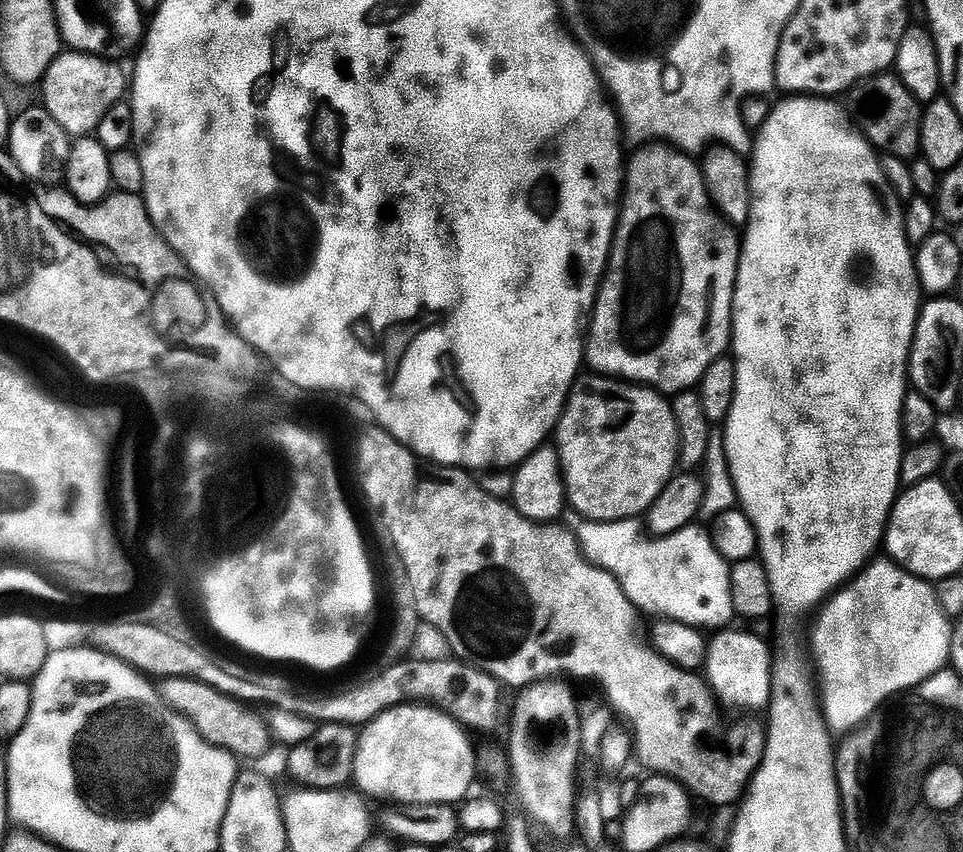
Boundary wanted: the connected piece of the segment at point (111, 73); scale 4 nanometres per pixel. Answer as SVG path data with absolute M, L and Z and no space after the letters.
M65 50L61 52L60 57L52 63L50 70L46 70L42 81L42 89L44 88L44 100L42 106L56 121L58 126L62 126L62 130L66 130L68 135L73 138L88 138L95 133L102 121L108 117L113 111L112 108L125 95L130 92L130 80L124 72L116 64L111 64L111 59L104 56L94 56L90 52L73 52Z

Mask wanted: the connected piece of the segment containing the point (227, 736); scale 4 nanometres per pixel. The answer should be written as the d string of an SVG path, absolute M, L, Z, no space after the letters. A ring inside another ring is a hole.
M161 679L158 691L171 708L193 724L203 740L231 752L237 758L251 754L252 748L248 745L248 740L250 743L256 744L256 748L260 752L267 750L268 743L273 743L274 737L263 715L255 716L251 712L253 709L247 703L226 698L218 689L214 689L210 685L190 679Z

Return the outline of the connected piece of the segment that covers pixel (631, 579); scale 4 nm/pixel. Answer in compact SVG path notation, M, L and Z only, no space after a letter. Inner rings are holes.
M573 511L567 513L566 524L576 535L585 558L607 572L618 574L622 590L641 613L649 612L655 618L676 620L679 624L701 630L724 630L731 625L728 624L731 620L737 619L732 597L732 564L716 549L716 543L707 527L699 528L699 523L693 522L669 536L649 538L647 535L640 536L635 519L591 520Z

